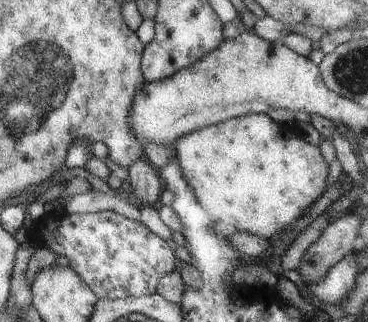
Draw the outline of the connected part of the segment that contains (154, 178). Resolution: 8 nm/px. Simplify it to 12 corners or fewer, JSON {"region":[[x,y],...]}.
{"region":[[144,156],[129,168],[136,205],[157,207],[164,183]]}

